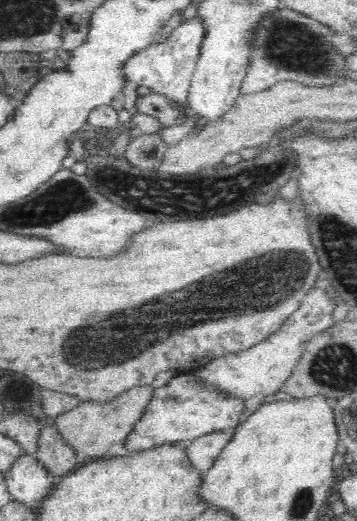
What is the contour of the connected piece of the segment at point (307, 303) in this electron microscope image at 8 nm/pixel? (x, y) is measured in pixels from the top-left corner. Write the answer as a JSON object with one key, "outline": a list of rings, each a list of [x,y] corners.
{"outline":[[[311,288],[311,292],[303,298],[301,306],[279,327],[279,330],[249,350],[243,349],[241,352],[231,352],[215,358],[208,362],[205,368],[201,367],[197,371],[198,376],[206,384],[218,386],[225,392],[242,398],[253,398],[257,394],[276,396],[305,352],[306,342],[315,334],[335,324],[333,310],[336,306],[337,301],[331,298],[326,290]]]}

